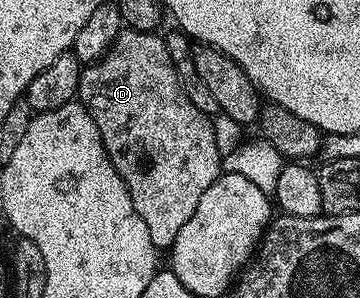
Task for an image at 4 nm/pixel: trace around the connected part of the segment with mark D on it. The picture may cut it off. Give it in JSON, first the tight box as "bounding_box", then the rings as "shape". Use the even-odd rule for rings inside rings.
{"bounding_box":[78,27,221,249],"shape":[[[124,27],[111,49],[100,60],[84,67],[79,79],[78,99],[89,110],[93,122],[97,122],[105,150],[127,183],[133,206],[137,214],[141,214],[145,226],[149,226],[149,236],[156,249],[171,249],[177,234],[181,234],[181,226],[193,218],[201,194],[205,194],[221,174],[221,151],[215,128],[211,125],[212,117],[199,110],[189,98],[173,58],[169,58],[166,39],[155,32]]]}

